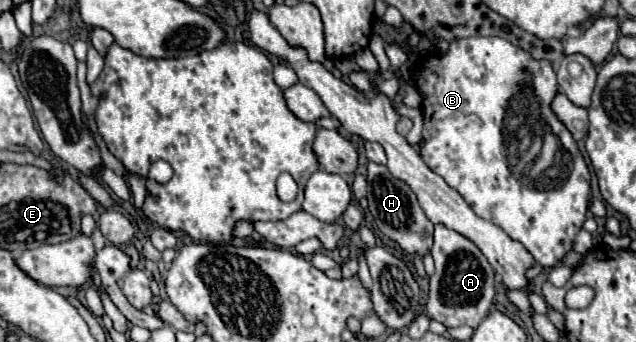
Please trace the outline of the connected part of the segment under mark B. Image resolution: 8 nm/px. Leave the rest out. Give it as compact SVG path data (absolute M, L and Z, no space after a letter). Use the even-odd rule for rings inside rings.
M464 38L464 40L454 40L450 44L448 54L442 56L430 56L424 62L424 68L420 68L416 72L416 86L420 90L422 98L422 116L424 116L424 130L422 130L422 144L420 144L420 156L424 158L424 162L428 164L430 170L434 170L438 176L442 176L448 186L452 186L468 204L470 208L484 220L500 226L510 238L522 242L532 256L536 258L536 262L540 266L556 266L570 250L572 250L572 238L580 232L584 220L586 220L586 210L588 210L588 200L590 200L590 170L582 158L582 152L578 150L578 144L574 142L572 134L568 132L568 128L552 114L550 110L550 102L558 92L558 82L556 82L556 72L552 70L550 62L546 60L534 60L528 52L524 52L522 48L510 44L504 38ZM524 94L524 144L504 144L504 116L508 110L508 104L514 96Z

